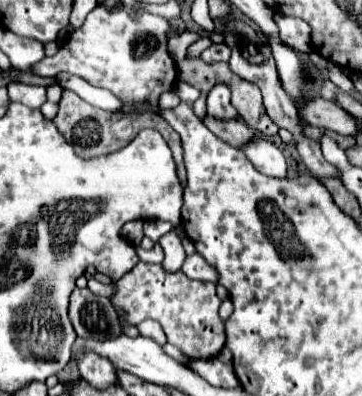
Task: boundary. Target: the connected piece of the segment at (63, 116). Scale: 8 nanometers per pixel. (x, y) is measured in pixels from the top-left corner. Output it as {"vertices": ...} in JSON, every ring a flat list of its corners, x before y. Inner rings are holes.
{"vertices":[[65,90,59,102,59,112,53,120,53,124,57,126,57,130,67,138,67,142,73,146,73,150,77,152,77,156,81,158,95,158,95,156,105,156,105,154,113,154,117,150,121,150,123,146,127,146,139,130,143,128,155,128,161,132,161,136,167,140,175,164,177,164,177,176,179,182,185,186,185,164,183,164,183,150,181,150,181,140,179,134,167,124,163,122,163,118,155,112,143,112,143,114,121,114,121,112,105,112,101,108,95,108,91,104,87,104,83,98,79,98,75,92]]}

